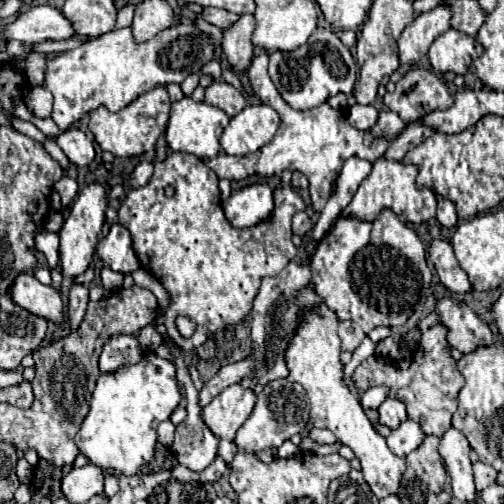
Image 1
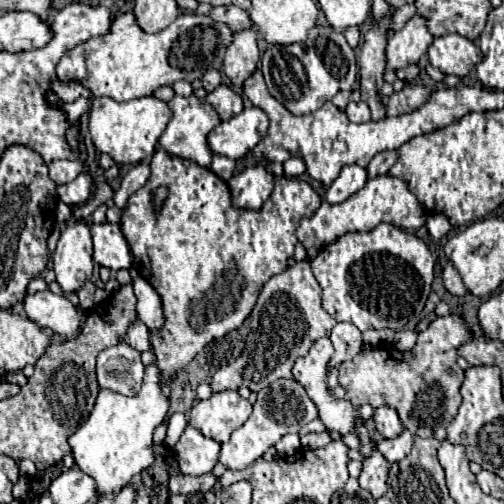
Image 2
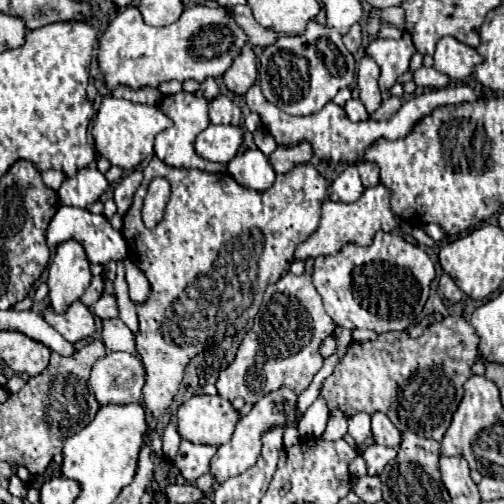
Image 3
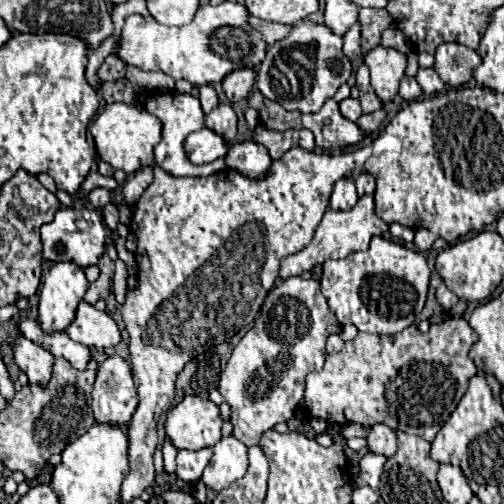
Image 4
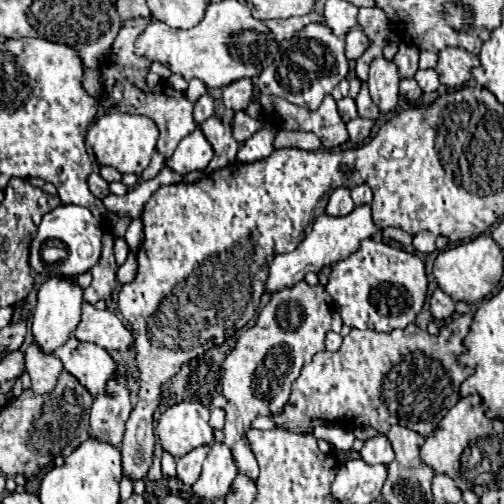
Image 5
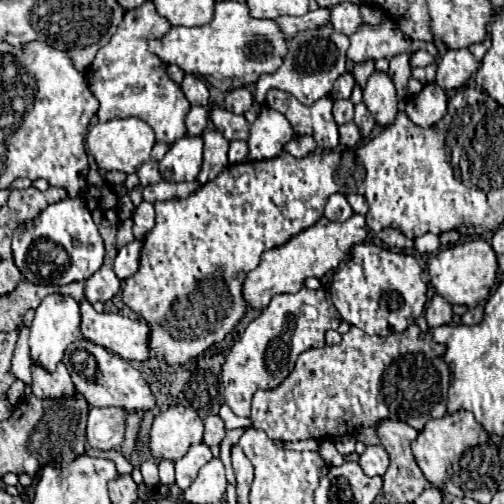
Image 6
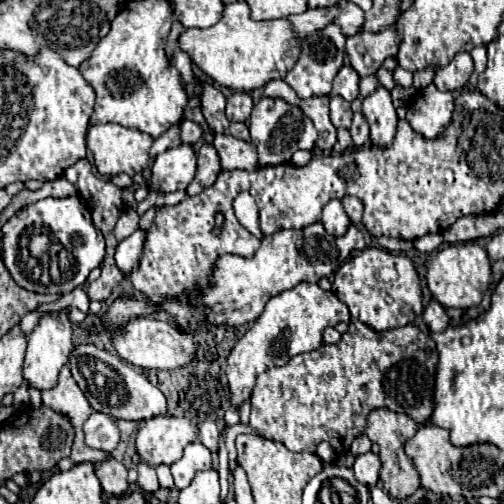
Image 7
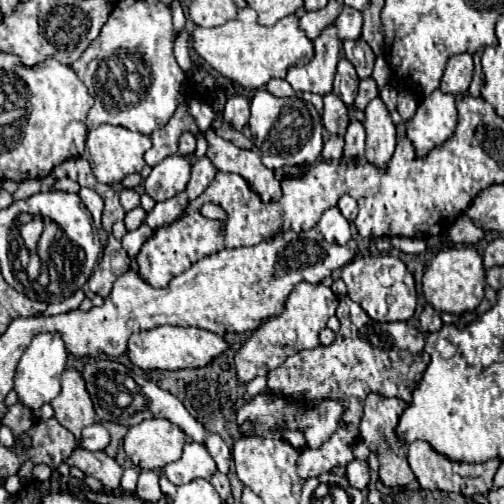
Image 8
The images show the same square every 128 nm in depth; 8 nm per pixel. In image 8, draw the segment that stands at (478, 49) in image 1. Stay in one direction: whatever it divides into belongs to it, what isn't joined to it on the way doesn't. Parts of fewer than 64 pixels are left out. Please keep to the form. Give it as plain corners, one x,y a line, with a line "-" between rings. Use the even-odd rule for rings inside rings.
456,54
448,60
448,66
440,82
440,90
452,96
458,96
468,90
472,74
474,74
472,54

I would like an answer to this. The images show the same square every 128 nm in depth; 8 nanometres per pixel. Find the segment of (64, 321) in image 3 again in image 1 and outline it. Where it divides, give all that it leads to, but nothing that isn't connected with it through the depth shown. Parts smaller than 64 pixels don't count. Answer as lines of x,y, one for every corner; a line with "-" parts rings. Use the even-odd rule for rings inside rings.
20,274
10,290
12,300
28,310
34,316
40,316
48,322
62,324
64,320
64,302
52,286
44,286
32,274

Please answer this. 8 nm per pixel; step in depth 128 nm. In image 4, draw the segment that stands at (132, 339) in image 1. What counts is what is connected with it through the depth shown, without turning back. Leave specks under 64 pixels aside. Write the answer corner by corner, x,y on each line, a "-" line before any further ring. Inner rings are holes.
110,356
98,366
92,400
92,412
98,424
126,426
130,422
138,406
138,394
126,360

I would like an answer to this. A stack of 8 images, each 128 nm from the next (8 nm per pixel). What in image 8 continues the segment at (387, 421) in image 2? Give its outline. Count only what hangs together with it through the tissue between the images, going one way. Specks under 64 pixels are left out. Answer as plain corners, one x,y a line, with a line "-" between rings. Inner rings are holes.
352,460
348,466
346,466
346,478
348,482
358,488
358,490
364,490
370,482
370,476
368,476
368,462
364,460

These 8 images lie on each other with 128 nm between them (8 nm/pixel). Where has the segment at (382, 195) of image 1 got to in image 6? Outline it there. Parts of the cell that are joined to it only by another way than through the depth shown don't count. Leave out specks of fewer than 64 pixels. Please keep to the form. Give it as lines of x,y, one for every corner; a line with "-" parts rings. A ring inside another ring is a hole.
354,214
346,222
330,222
328,218
320,218
314,226
302,230
300,234
292,236
288,242
270,248
262,254
260,264
246,274
242,284
242,296
248,308
262,310
268,306
270,298
276,294
298,292
304,286
304,280
314,276
322,278
326,272
336,270
350,254
356,244
362,244
368,236
366,220
360,214

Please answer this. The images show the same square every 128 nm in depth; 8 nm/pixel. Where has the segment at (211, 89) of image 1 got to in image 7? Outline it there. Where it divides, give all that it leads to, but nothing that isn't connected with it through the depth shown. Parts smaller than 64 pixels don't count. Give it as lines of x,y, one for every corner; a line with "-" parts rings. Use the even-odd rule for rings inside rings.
204,144
198,150
198,168
196,168
196,176
192,180
192,184
186,188
188,196
196,196
200,194
204,188
212,186
216,182
216,176
220,172
220,158
216,154
216,150
212,148
212,144

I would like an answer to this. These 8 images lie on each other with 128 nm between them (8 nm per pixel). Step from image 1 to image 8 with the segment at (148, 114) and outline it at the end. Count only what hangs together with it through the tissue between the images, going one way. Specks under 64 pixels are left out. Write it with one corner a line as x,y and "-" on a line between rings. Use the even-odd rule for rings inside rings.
104,124
96,130
90,130
88,140
86,140
86,148
92,162
92,172
96,180
102,184
120,184
128,174
142,172
142,168
146,166
144,152
150,150
150,146
152,146
150,136
132,132
124,126
112,126
112,124

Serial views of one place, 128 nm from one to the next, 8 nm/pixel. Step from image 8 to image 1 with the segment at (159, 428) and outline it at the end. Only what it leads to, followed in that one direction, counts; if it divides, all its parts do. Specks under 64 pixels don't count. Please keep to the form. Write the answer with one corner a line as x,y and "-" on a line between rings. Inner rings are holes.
240,384
222,390
202,408
202,420
220,440
234,440
236,430
246,422
256,404
256,394

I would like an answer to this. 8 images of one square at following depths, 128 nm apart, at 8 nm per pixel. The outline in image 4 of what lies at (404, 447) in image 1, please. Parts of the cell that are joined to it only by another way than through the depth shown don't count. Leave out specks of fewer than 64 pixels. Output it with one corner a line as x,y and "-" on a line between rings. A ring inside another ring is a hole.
368,452
368,454
358,462
360,472
354,476
352,486
370,486
370,488
378,490
380,474
382,474
382,466
384,466
384,462
386,462
384,456
376,456
376,454

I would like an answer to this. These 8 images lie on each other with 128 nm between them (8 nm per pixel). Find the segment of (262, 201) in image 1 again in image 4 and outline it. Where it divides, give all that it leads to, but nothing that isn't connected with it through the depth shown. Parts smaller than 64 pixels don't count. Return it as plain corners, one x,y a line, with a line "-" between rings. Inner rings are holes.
252,140
234,144
226,154
226,166
232,170
238,170
246,176
260,178
264,172
268,172
272,164
272,158
268,150
262,144
256,144

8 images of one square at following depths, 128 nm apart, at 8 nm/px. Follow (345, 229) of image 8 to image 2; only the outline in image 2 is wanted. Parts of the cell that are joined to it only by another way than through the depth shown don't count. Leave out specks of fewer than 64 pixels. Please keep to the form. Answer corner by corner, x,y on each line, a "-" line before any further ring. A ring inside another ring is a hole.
352,164
352,166
344,166
340,176
332,182
332,186
326,192
326,202
330,204
338,204
348,200
350,196
354,196
362,186
366,184
366,170

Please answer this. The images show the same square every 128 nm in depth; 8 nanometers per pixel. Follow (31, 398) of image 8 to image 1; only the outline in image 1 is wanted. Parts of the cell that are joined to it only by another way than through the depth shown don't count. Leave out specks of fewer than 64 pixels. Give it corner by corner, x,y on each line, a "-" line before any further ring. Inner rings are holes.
94,182
88,184
80,194
78,200
74,202
74,206
68,212
68,218
60,230
60,266
62,266
62,276
64,278
76,278
82,272
86,272
86,268
90,266
92,258
94,258
94,250
98,244
98,234
102,230
104,224
104,212
108,206
108,190
104,188
104,184

